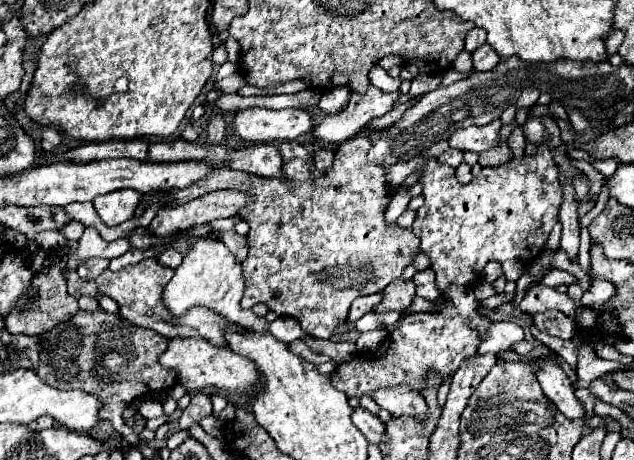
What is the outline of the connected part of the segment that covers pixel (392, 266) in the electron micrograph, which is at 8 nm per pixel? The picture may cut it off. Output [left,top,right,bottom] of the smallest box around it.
[63,134,421,340]

